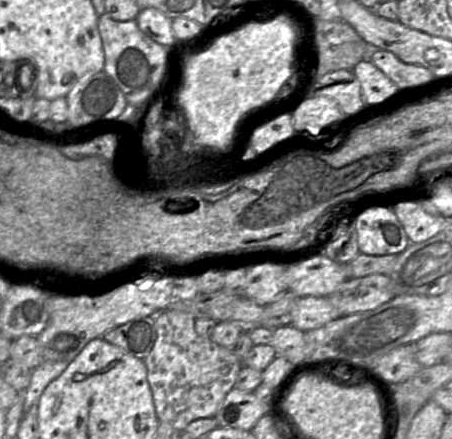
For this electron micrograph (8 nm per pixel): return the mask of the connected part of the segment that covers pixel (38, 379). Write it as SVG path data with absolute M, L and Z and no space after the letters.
M45 360L33 370L30 384L25 389L24 414L27 413L32 405L38 404L45 388L64 372L69 363Z

